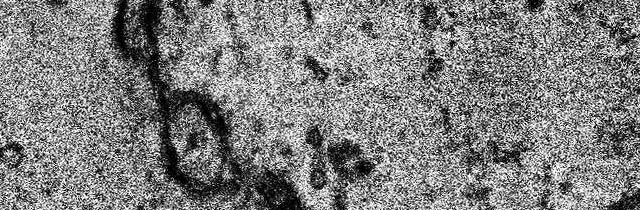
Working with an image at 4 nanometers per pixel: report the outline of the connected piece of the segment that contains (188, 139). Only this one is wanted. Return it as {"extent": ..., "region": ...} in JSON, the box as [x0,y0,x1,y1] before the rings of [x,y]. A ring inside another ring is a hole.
{"extent":[165,100,227,188],"region":[[[181,100],[177,107],[165,119],[165,147],[169,149],[169,157],[174,170],[185,179],[186,182],[197,188],[213,188],[218,185],[217,177],[225,170],[227,163],[227,151],[223,131],[214,115],[200,101]]]}

